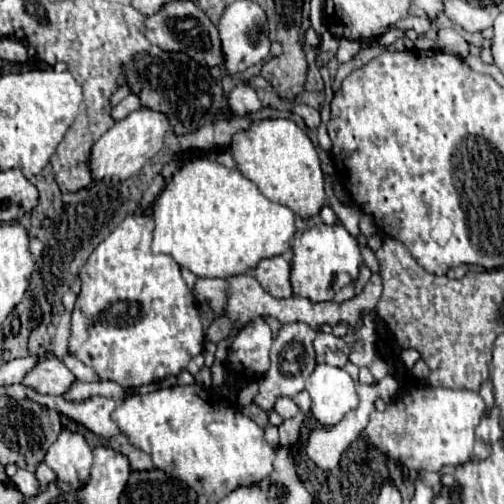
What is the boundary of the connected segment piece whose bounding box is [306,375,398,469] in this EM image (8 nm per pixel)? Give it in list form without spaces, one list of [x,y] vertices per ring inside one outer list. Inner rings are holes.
[[[386,375],[384,379],[380,379],[376,385],[356,385],[356,393],[358,393],[358,407],[352,409],[340,423],[336,425],[322,425],[320,429],[312,429],[310,437],[308,437],[308,445],[306,445],[306,453],[308,457],[320,467],[320,469],[334,469],[340,461],[340,457],[344,455],[344,451],[350,447],[350,443],[360,435],[360,431],[366,427],[370,413],[374,411],[374,401],[378,397],[382,397],[386,403],[392,401],[398,395],[398,387],[394,387],[394,377]]]

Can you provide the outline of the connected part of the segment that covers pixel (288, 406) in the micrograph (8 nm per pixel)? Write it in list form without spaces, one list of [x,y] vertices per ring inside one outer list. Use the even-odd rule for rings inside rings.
[[[278,399],[274,411],[278,411],[278,415],[280,415],[282,419],[290,419],[290,417],[294,417],[300,409],[296,407],[296,403],[294,403],[292,399]]]

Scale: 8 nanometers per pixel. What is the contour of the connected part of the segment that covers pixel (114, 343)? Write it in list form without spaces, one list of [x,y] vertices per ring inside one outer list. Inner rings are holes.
[[[128,215],[88,257],[80,269],[82,289],[76,297],[70,323],[68,349],[84,365],[92,367],[100,379],[116,381],[124,387],[142,387],[166,375],[178,375],[192,357],[204,349],[204,328],[194,295],[186,287],[178,263],[170,255],[152,253],[154,219],[148,215]]]

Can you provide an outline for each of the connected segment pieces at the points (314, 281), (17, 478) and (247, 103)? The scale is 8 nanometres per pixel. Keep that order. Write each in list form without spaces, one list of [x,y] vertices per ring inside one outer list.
[[[318,223],[306,229],[294,247],[294,257],[290,261],[290,281],[296,297],[310,299],[312,303],[332,301],[332,297],[348,283],[358,279],[358,267],[362,263],[358,241],[342,225]]]
[[[18,469],[16,475],[11,477],[11,481],[24,497],[36,497],[40,493],[40,485],[38,485],[36,475],[26,469]]]
[[[240,83],[236,85],[230,95],[228,95],[228,105],[234,113],[238,115],[244,115],[244,113],[254,113],[262,107],[256,91],[248,85],[248,83]]]

